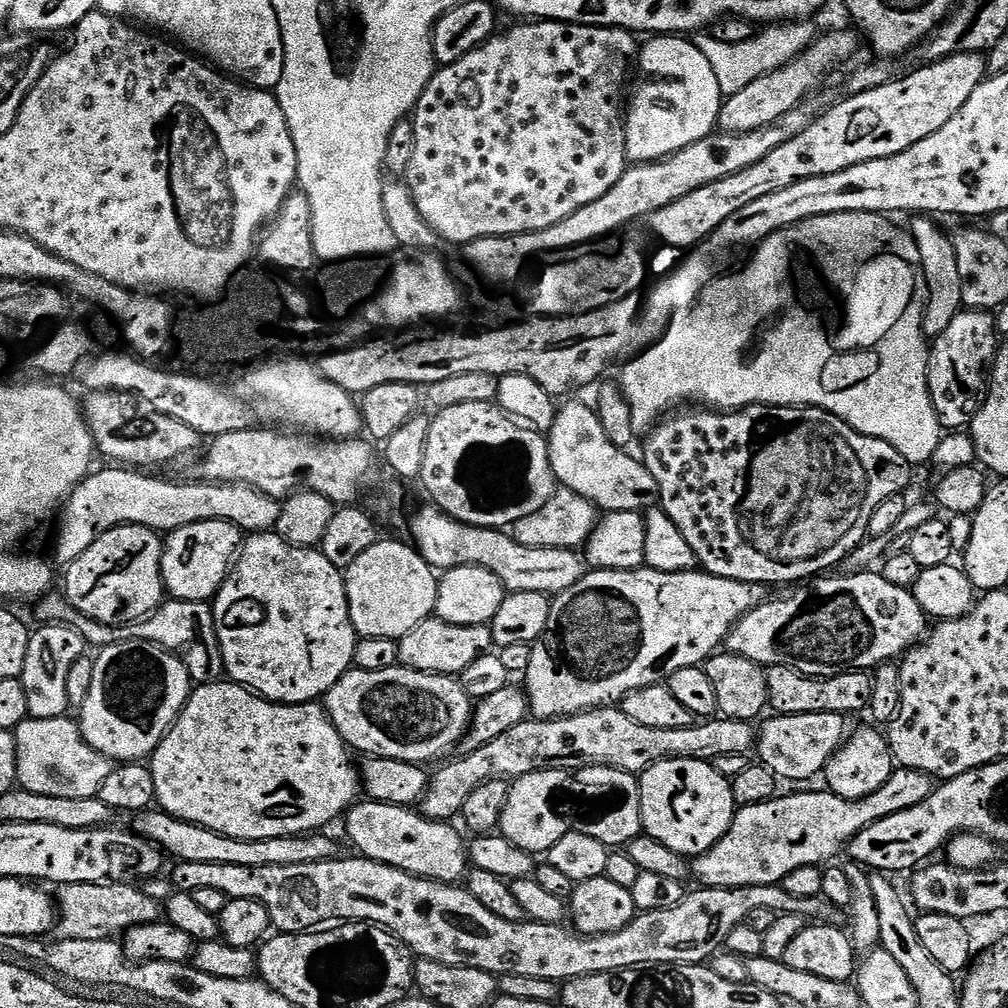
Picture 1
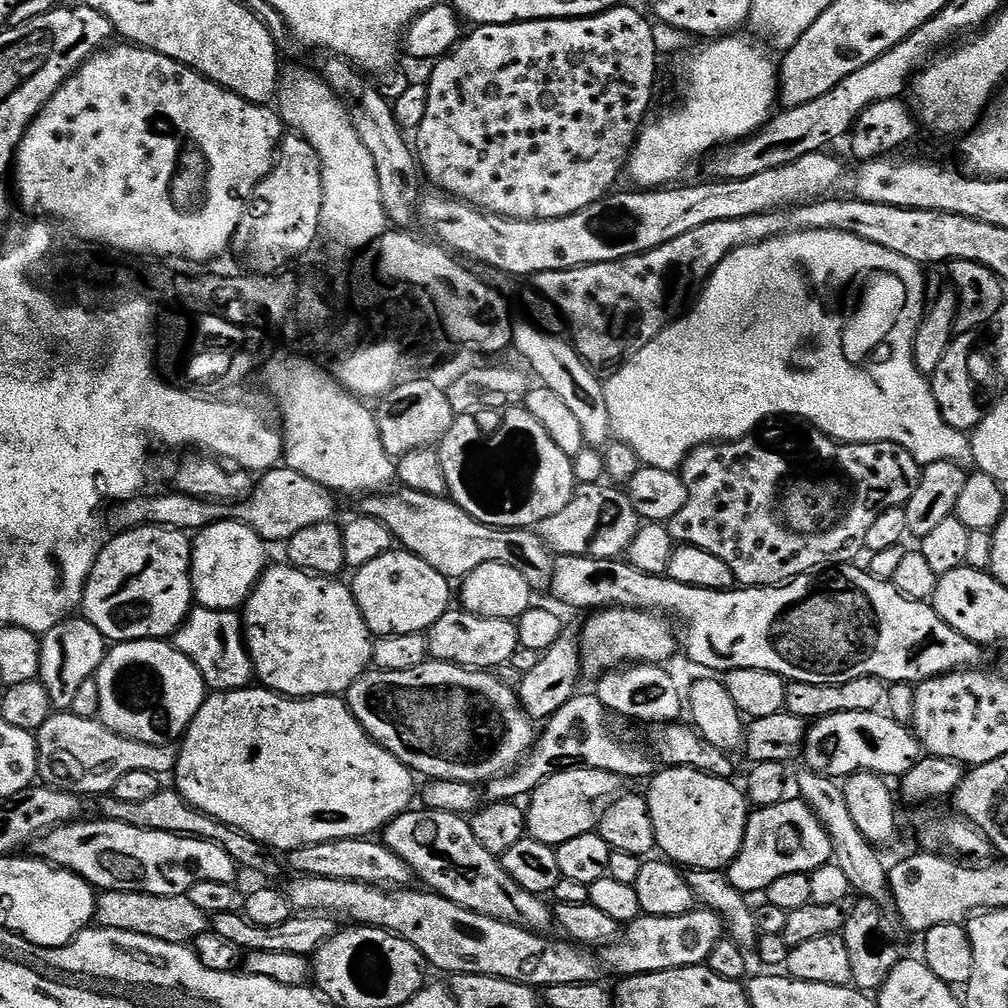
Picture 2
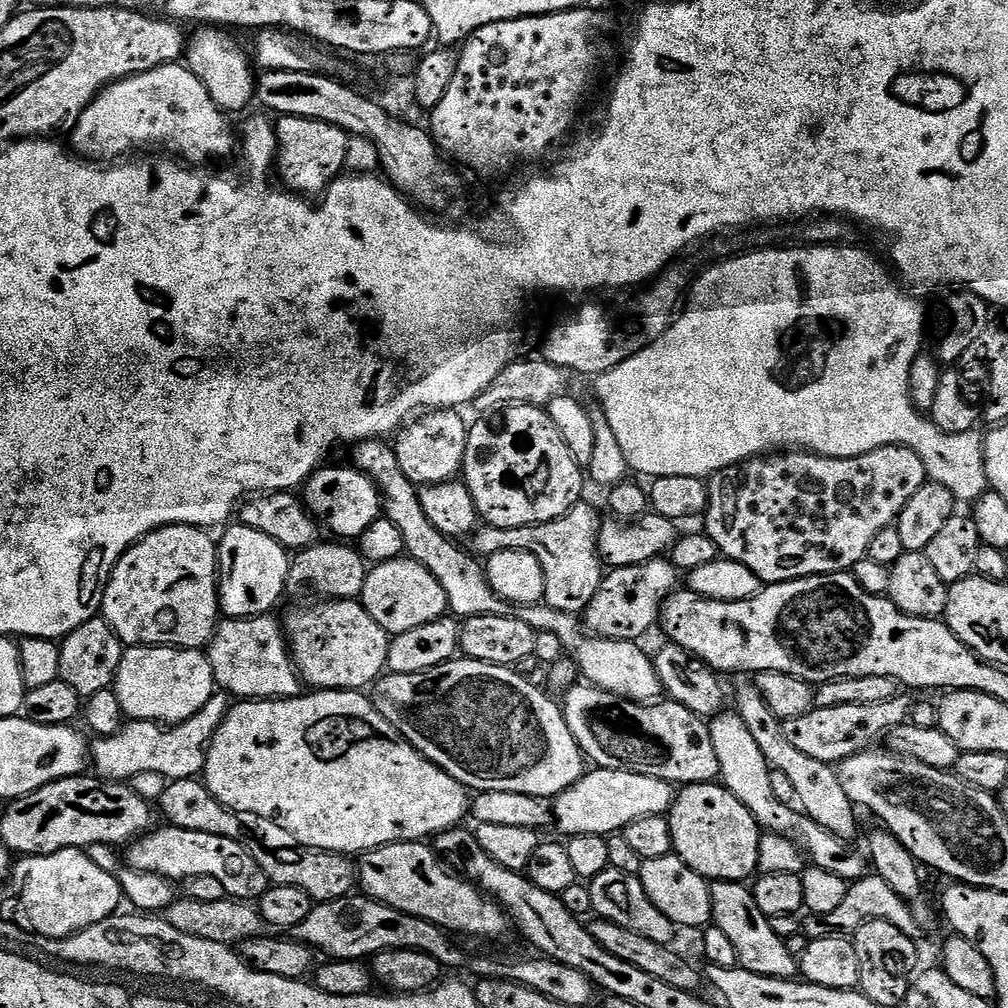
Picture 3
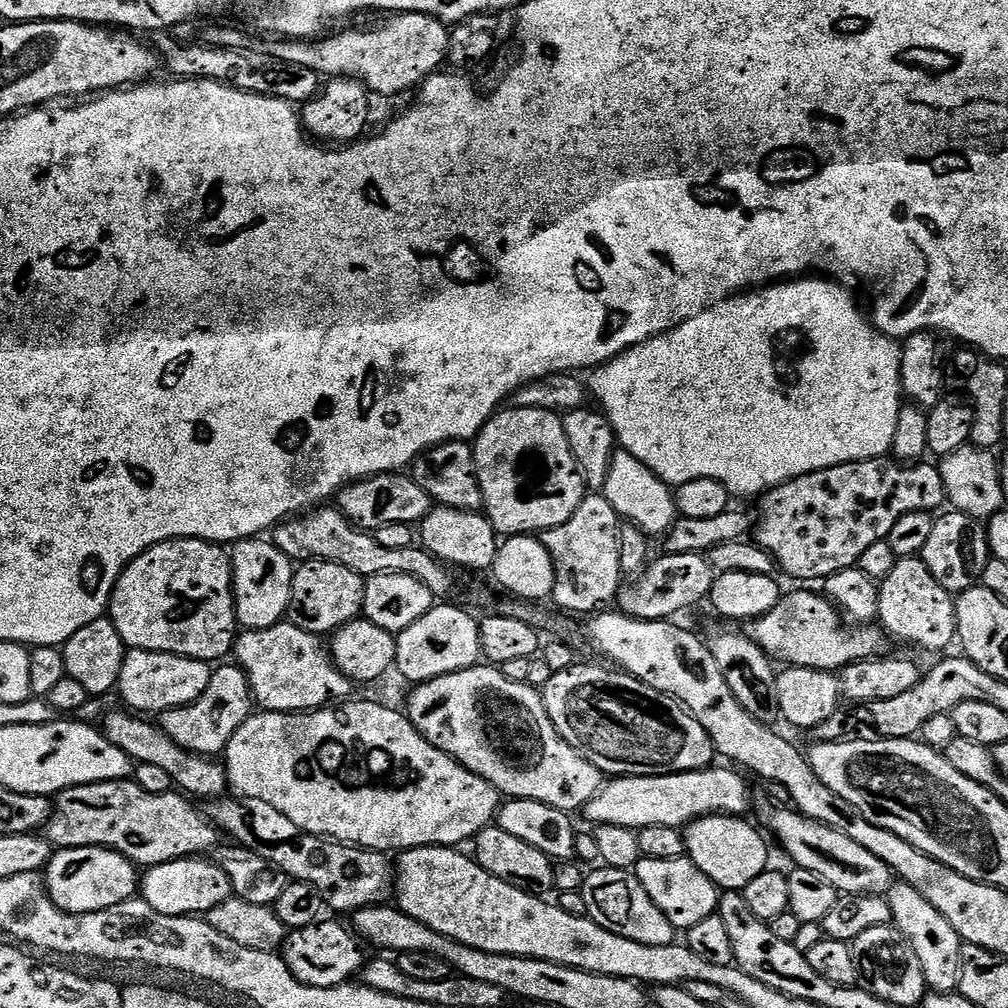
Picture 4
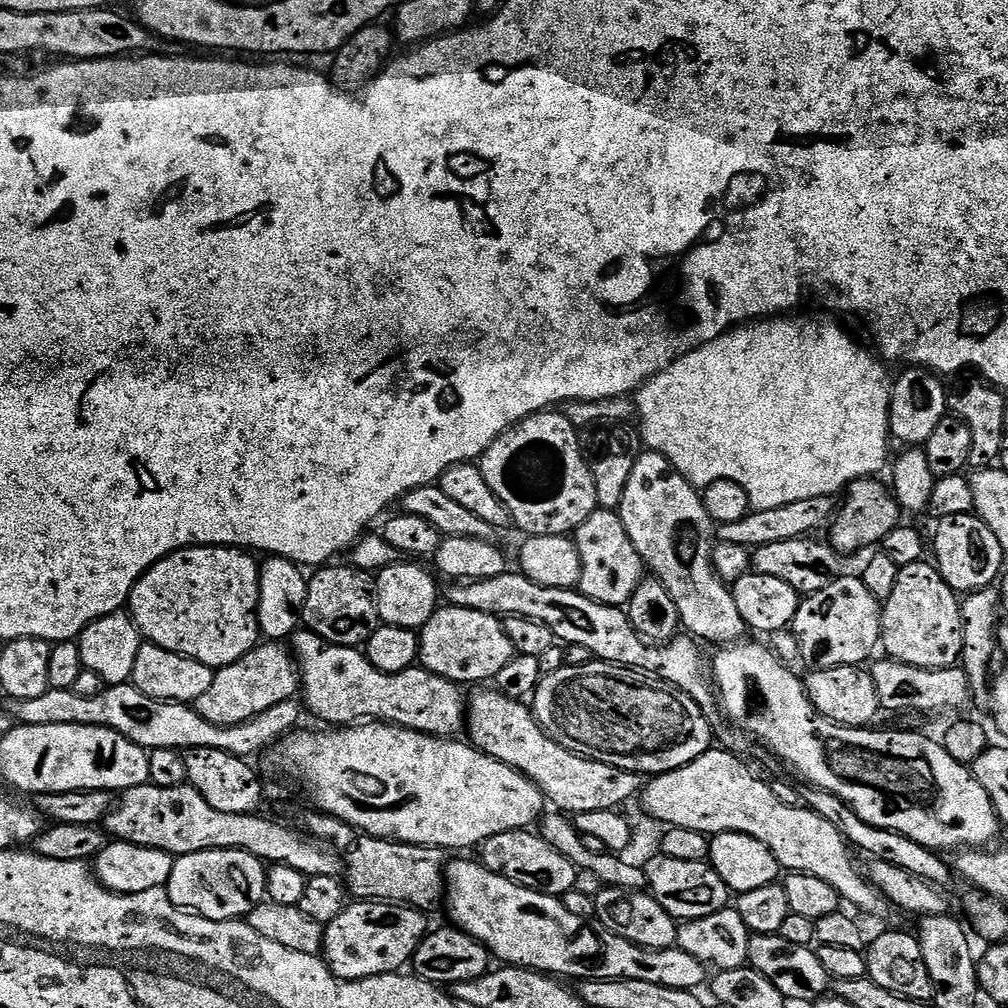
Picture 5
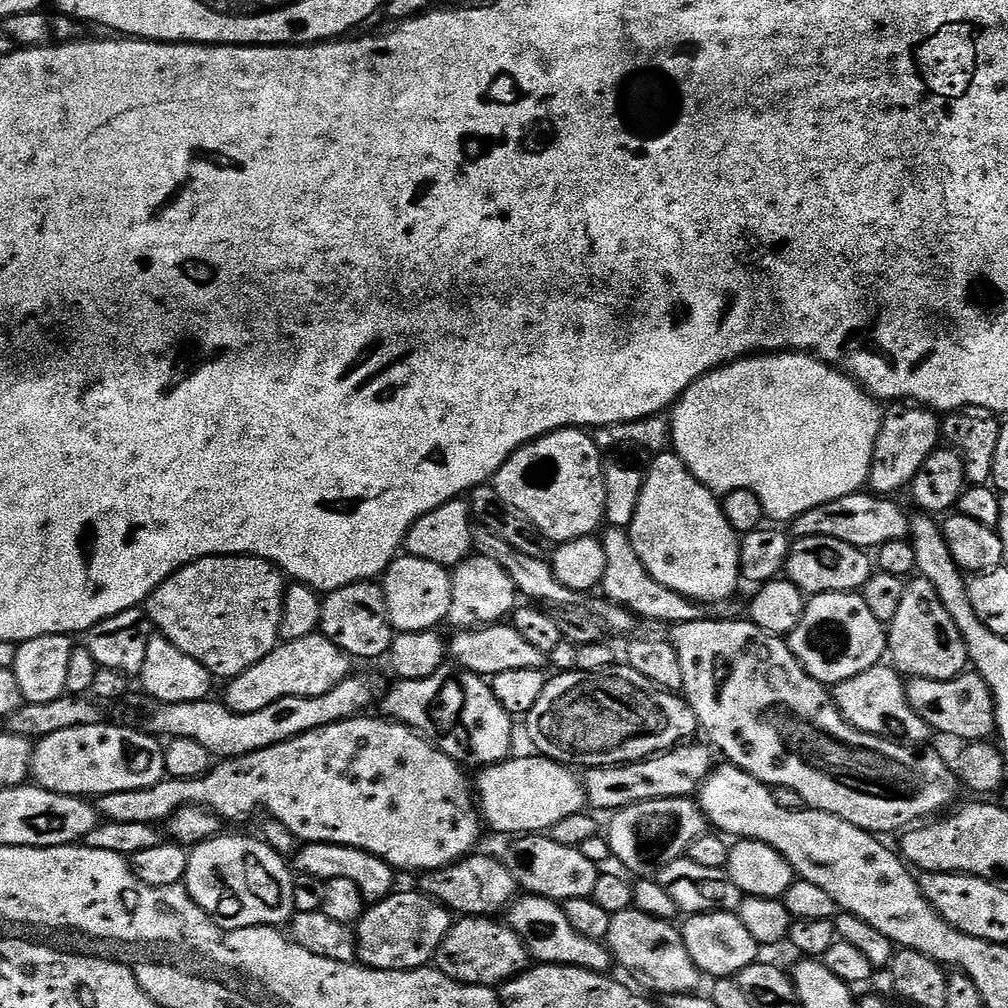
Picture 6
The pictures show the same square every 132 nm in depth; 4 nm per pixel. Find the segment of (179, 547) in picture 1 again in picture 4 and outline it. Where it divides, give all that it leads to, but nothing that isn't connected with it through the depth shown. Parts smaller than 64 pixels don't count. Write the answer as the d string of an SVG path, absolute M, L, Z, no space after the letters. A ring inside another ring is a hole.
M268 538L237 540L230 552L232 589L236 599L236 619L241 629L269 628L288 615L292 601L294 561Z

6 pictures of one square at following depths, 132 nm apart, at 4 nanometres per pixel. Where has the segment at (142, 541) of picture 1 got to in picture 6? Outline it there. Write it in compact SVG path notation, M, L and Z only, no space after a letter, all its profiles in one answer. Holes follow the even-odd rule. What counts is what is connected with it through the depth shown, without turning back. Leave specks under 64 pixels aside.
M207 556L179 568L149 594L146 611L153 629L166 637L182 654L202 662L213 677L231 678L250 670L281 643L280 622L284 609L286 580L279 568L256 556Z

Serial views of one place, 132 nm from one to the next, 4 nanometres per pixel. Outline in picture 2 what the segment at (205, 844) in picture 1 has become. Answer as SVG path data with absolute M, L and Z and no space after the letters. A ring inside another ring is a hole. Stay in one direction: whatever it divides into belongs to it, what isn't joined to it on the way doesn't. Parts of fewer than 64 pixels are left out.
M342 838L341 840L331 840L330 842L318 842L317 844L307 844L301 848L293 848L287 853L286 864L288 864L301 876L317 876L318 878L334 878L335 880L350 880L352 882L362 882L363 884L378 884L381 886L404 886L409 883L408 879L413 879L414 873L398 854L391 852L383 842L376 838Z

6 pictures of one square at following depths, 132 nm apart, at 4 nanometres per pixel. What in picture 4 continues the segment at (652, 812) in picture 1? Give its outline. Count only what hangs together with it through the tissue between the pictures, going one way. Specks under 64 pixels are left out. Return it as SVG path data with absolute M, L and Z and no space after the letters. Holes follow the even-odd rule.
M717 814L693 820L683 829L687 859L692 860L717 889L743 890L769 867L768 844L760 837L759 830L746 821L738 816Z

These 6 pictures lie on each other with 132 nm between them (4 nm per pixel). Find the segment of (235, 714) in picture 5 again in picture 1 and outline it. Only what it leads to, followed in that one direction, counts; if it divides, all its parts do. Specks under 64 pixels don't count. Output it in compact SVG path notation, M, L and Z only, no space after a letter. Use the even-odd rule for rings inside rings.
M67 715L45 720L23 720L14 730L16 737L16 779L19 787L30 790L34 794L50 794L50 798L90 798L99 796L102 782L110 778L114 762L98 750L94 750L86 742L80 732L79 723L75 719L68 720Z

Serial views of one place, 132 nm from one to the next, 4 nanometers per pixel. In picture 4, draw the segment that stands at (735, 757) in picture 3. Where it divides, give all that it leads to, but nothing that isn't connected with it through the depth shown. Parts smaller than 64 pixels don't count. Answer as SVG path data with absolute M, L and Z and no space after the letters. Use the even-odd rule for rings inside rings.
M768 806L764 812L764 820L784 839L784 848L788 851L789 858L793 860L791 863L795 867L814 870L814 874L819 874L821 878L830 881L830 886L834 886L837 893L840 894L887 897L888 891L891 890L894 883L892 867L886 862L882 862L882 858L870 854L870 850L866 850L866 846L858 846L858 842L854 842L854 838L842 834L842 830L834 830L830 826L819 824L817 820L803 816L792 806Z

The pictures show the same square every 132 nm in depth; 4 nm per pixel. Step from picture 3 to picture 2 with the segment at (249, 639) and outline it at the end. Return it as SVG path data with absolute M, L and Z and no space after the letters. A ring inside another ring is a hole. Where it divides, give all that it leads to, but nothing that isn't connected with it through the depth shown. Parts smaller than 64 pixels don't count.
M193 607L184 620L184 625L176 631L174 646L204 676L204 683L212 692L233 692L247 688L253 683L254 669L252 656L242 631L242 620L235 611L219 612L209 608Z

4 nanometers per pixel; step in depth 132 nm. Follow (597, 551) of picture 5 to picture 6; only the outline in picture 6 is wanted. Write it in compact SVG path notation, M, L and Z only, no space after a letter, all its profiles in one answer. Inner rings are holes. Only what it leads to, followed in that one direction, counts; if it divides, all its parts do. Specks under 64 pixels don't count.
M605 527L603 532L602 543L606 556L606 572L600 582L603 599L624 605L641 621L657 620L660 624L668 624L667 626L695 620L734 620L741 615L741 605L739 608L735 599L721 600L718 604L701 604L695 600L687 600L682 594L662 586L648 573L646 566L642 566L638 554L634 554L634 546L625 529Z

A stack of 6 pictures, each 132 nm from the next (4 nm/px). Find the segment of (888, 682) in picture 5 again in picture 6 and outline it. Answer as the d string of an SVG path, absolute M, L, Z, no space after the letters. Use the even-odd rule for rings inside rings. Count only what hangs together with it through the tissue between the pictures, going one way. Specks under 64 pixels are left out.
M965 671L953 680L912 678L907 681L904 693L914 714L928 723L933 733L957 736L960 742L984 742L996 731L996 709L992 705L992 693L975 671Z

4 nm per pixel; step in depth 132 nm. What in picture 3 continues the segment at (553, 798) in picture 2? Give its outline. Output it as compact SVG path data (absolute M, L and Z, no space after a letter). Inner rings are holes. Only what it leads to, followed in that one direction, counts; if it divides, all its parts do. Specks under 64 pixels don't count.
M593 767L585 771L580 780L571 784L565 792L554 800L554 828L565 832L571 838L578 834L594 834L608 838L619 833L625 825L646 816L663 816L671 808L674 799L673 785L666 780L650 778L642 774L634 774L626 770L610 770L609 768Z

